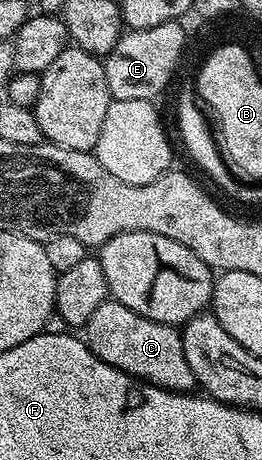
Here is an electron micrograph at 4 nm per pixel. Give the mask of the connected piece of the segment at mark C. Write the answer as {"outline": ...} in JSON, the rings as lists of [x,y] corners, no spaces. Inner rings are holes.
{"outline":[[[108,300],[89,316],[85,327],[87,347],[105,364],[113,364],[118,370],[148,382],[150,386],[160,386],[166,390],[191,392],[197,383],[193,376],[193,368],[189,368],[189,360],[185,360],[183,335],[174,326],[166,326],[148,318],[137,316],[125,304]]]}

